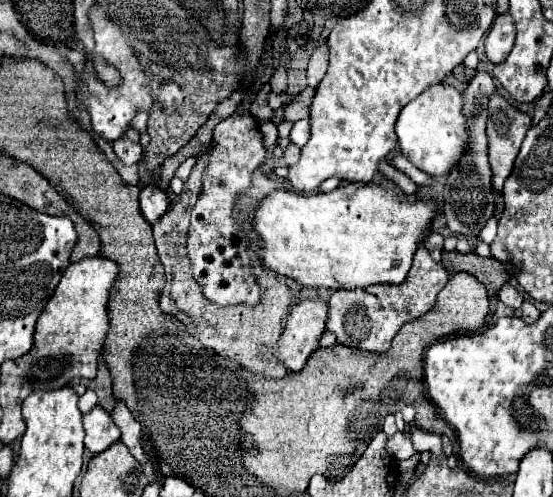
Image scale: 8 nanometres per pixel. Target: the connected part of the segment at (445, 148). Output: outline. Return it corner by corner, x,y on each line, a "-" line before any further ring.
443,83
429,87
401,109
395,123
395,133
401,153
417,169
431,177
447,175
457,165
457,159
461,159
469,141
465,115
461,115
461,93

